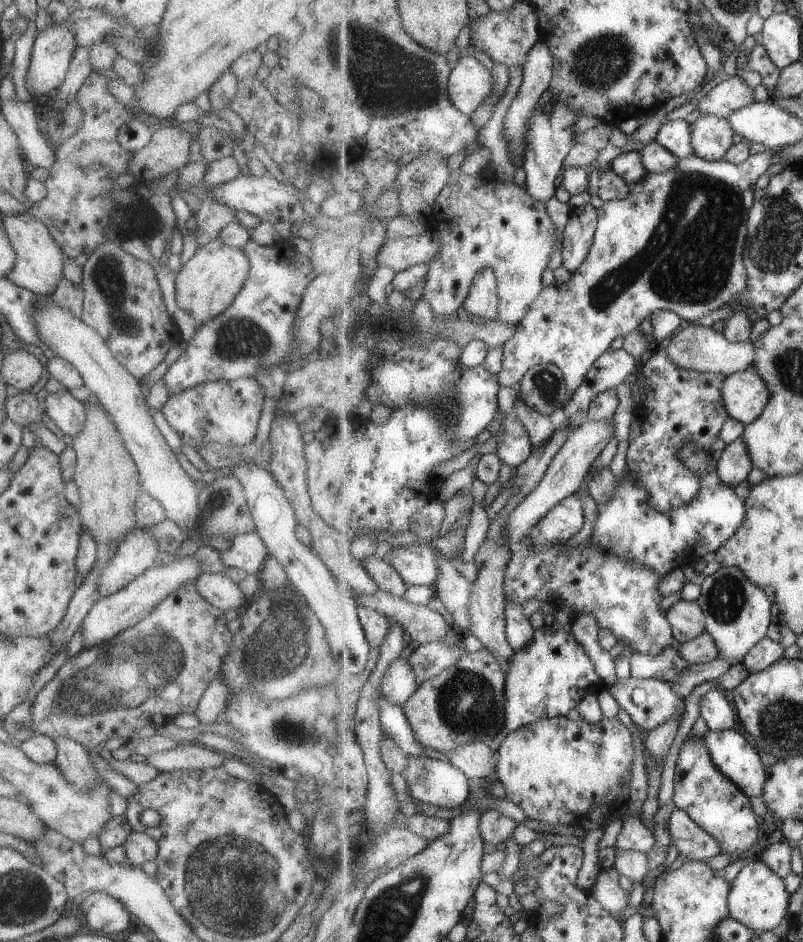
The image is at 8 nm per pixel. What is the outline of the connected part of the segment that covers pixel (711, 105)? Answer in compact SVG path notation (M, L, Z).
M735 75L713 87L697 108L701 115L728 117L739 108L755 102L753 93L753 88L749 88L741 77Z

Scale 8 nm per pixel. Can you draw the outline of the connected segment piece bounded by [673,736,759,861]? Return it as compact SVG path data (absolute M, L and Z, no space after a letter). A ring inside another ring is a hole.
M688 736L680 746L673 799L677 807L685 810L701 828L707 829L721 842L723 854L729 854L733 861L741 860L741 854L759 842L759 820L751 806L750 796L715 766L703 737Z

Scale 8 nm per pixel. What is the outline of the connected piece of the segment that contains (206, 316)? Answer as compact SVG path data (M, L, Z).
M213 239L198 246L175 276L176 306L203 324L213 320L223 310L227 310L239 292L249 270L249 261L242 249L231 248Z

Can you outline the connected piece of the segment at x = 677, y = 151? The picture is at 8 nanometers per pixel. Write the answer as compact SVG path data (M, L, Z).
M675 119L662 123L655 139L680 159L694 152L692 125L687 123L685 119Z

